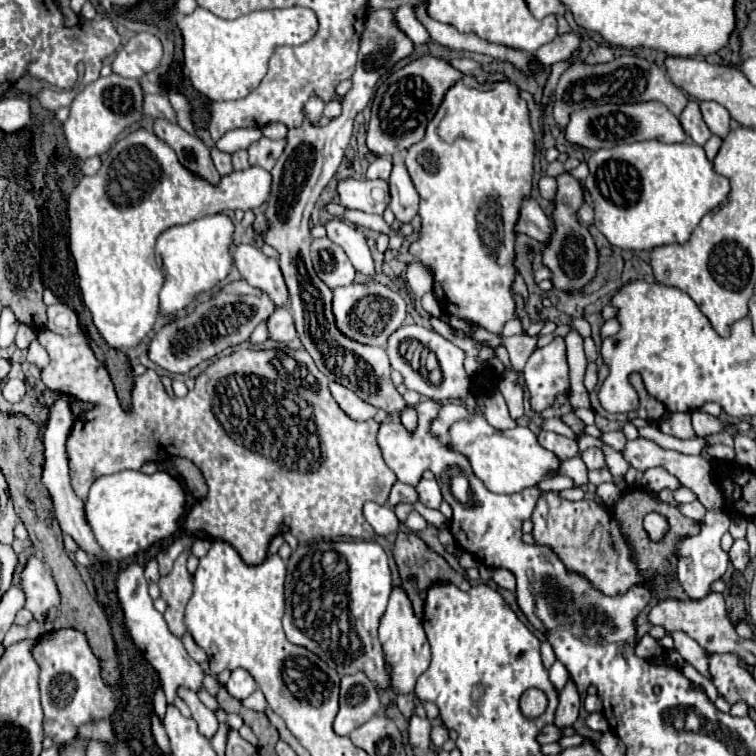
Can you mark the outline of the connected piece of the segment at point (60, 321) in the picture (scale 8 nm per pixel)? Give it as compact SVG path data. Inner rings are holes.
M66 303L50 305L48 307L48 323L46 323L46 329L54 331L58 335L76 335L76 333L80 333L78 315Z

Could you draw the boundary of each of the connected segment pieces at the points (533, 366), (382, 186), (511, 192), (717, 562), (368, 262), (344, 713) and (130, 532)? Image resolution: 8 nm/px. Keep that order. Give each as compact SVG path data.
M556 337L548 345L536 349L524 365L522 377L528 391L536 395L536 411L550 407L554 397L564 393L570 385L564 339Z
M344 179L338 183L338 197L344 207L382 215L390 205L390 185L382 179Z
M462 79L458 83L454 83L434 119L428 123L426 127L426 135L420 143L412 145L406 153L406 169L410 173L410 179L420 195L420 211L418 215L422 217L422 235L420 235L420 241L414 241L410 245L410 253L414 257L418 257L422 263L430 265L432 267L432 273L434 273L434 295L442 307L444 313L450 313L450 315L458 315L458 317L464 317L468 319L470 323L474 325L480 325L484 327L486 331L490 333L502 333L504 325L510 321L510 319L516 319L516 301L510 293L510 287L512 287L512 281L514 281L514 233L512 233L512 227L518 219L518 211L520 211L520 201L522 197L528 197L530 195L530 189L532 189L532 173L534 173L534 167L532 167L532 161L534 161L534 131L532 131L532 125L530 125L530 109L528 109L528 103L520 97L520 89L516 83L510 83L510 81L496 81L490 85L492 89L482 89L482 87L462 87Z
M710 513L710 521L702 523L702 529L698 535L694 537L684 537L676 543L676 557L678 557L678 581L684 589L684 593L690 599L704 599L706 595L710 595L710 585L720 579L726 573L726 567L730 563L728 553L720 547L720 539L722 535L728 531L730 527L730 515L728 513Z
M332 217L324 227L328 233L328 239L346 251L346 255L352 261L356 271L374 275L374 261L372 261L370 249L366 245L366 237L360 229L356 229L354 225L350 225L342 219L336 219L336 217Z
M346 675L340 683L340 711L334 719L338 735L350 735L358 725L366 723L380 711L380 699L374 683L364 675Z
M120 471L100 477L86 499L86 519L96 541L112 559L128 559L150 545L176 535L184 515L186 493L178 479L166 471L146 475L142 471Z

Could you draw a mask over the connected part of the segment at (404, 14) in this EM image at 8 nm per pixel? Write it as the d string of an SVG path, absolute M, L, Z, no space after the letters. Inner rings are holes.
M400 7L396 13L394 13L394 23L400 31L404 31L412 43L426 43L430 41L426 29L418 23L418 19L412 15L412 9L410 7Z

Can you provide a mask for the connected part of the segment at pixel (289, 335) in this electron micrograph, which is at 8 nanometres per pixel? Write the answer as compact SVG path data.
M278 307L270 319L268 319L268 335L272 341L278 343L290 343L296 337L296 329L294 329L294 319L290 309L286 307Z

